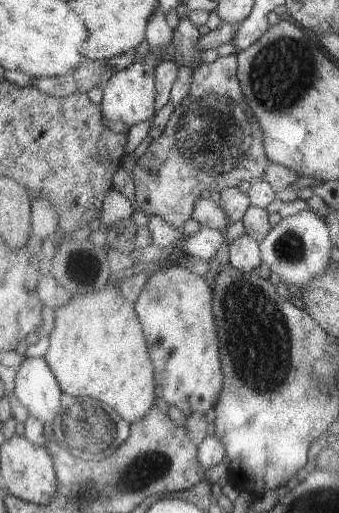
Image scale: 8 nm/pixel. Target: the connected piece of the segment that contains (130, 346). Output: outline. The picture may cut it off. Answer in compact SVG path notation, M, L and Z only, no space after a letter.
M102 289L87 294L72 295L71 301L55 310L56 321L49 336L50 347L44 359L64 394L91 398L111 408L130 426L140 422L155 405L153 359L140 324L135 305L128 303L120 291Z

